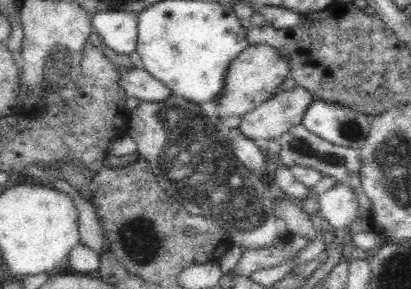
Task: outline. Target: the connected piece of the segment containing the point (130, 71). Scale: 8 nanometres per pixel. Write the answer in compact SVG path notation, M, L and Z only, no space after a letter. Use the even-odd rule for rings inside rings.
M128 67L125 75L117 80L117 86L125 91L127 98L133 96L139 101L161 102L172 95L171 89L163 82L153 78L143 68Z

